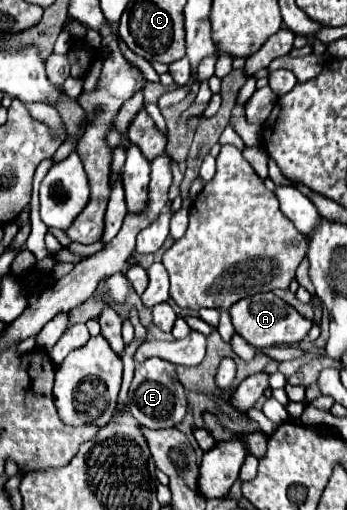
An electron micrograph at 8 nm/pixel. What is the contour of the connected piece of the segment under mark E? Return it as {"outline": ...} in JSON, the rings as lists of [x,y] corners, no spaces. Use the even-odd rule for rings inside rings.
{"outline":[[[149,358],[143,364],[135,366],[135,376],[129,388],[129,408],[135,420],[143,428],[173,428],[177,426],[187,410],[185,390],[177,378],[177,370],[171,362],[161,358]]]}

